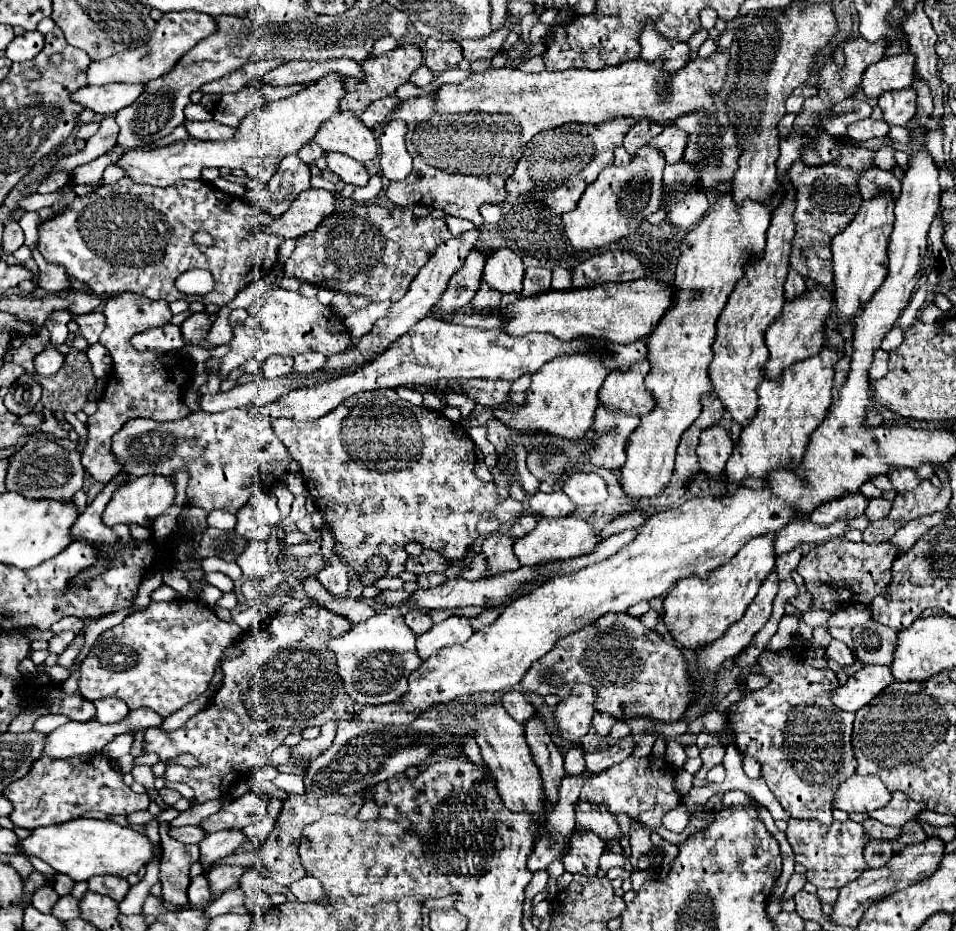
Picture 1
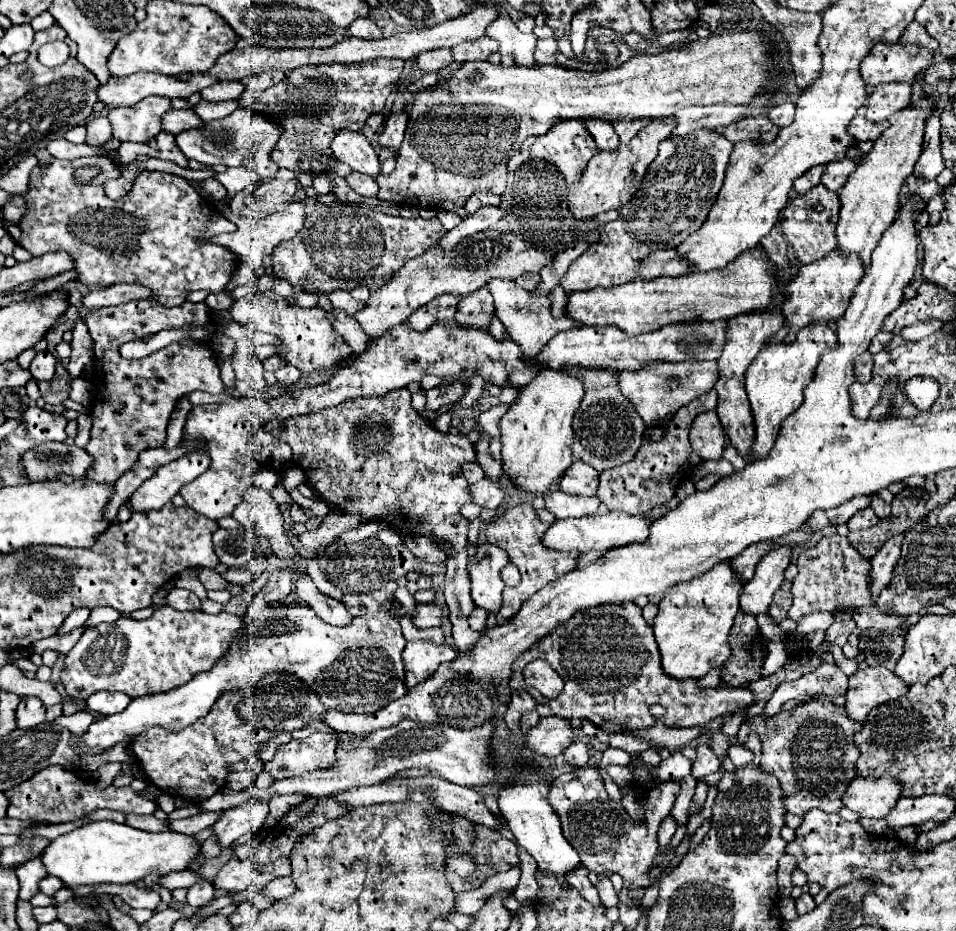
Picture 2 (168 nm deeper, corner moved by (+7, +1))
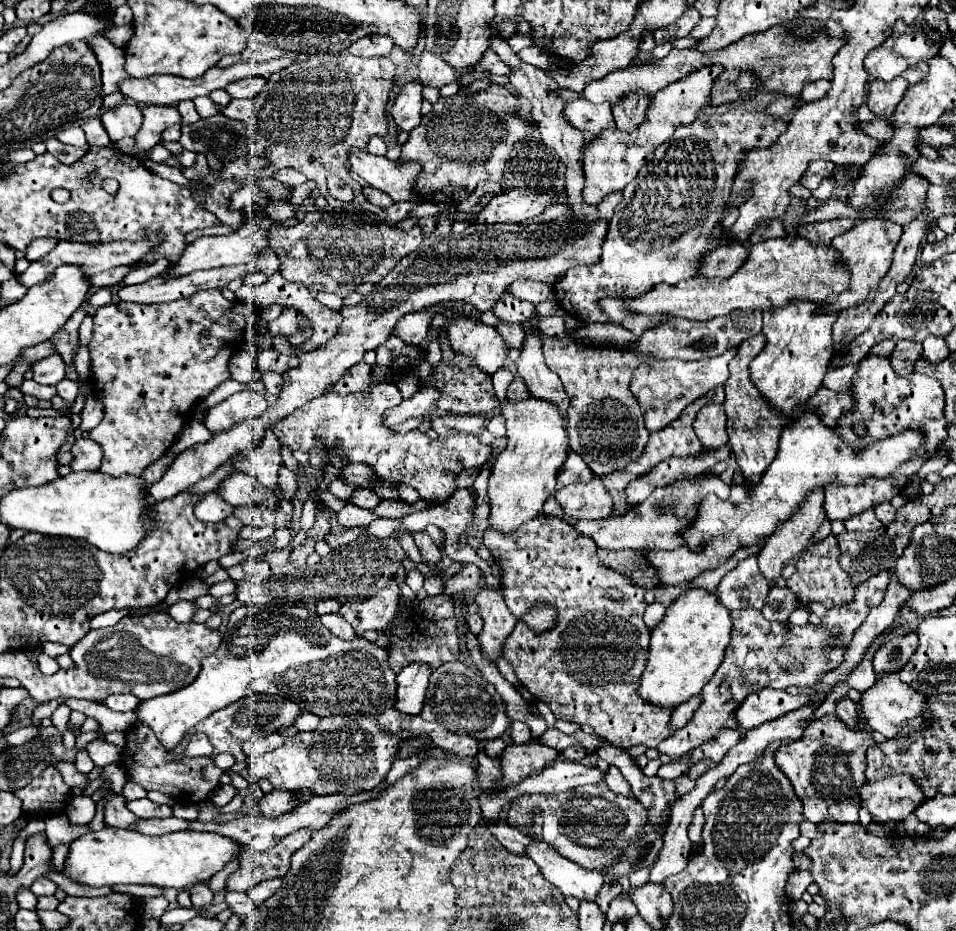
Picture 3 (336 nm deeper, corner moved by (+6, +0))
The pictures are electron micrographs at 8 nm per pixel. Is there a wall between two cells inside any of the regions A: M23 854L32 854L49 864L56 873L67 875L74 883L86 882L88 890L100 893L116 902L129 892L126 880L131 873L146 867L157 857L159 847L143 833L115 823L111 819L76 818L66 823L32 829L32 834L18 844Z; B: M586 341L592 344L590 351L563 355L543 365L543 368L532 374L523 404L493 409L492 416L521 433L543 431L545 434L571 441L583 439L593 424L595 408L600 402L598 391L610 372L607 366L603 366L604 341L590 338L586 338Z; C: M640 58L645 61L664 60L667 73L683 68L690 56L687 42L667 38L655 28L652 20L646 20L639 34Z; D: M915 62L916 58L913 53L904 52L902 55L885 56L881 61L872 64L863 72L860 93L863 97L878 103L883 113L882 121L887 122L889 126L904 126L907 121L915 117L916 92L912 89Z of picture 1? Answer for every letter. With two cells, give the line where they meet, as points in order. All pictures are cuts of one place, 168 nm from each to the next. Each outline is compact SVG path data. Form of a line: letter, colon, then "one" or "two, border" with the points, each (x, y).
A: two, border (125, 878), (113, 875), (96, 875), (85, 881)
B: one
C: one
D: two, border (911, 87), (906, 86), (904, 88), (884, 91), (876, 101)

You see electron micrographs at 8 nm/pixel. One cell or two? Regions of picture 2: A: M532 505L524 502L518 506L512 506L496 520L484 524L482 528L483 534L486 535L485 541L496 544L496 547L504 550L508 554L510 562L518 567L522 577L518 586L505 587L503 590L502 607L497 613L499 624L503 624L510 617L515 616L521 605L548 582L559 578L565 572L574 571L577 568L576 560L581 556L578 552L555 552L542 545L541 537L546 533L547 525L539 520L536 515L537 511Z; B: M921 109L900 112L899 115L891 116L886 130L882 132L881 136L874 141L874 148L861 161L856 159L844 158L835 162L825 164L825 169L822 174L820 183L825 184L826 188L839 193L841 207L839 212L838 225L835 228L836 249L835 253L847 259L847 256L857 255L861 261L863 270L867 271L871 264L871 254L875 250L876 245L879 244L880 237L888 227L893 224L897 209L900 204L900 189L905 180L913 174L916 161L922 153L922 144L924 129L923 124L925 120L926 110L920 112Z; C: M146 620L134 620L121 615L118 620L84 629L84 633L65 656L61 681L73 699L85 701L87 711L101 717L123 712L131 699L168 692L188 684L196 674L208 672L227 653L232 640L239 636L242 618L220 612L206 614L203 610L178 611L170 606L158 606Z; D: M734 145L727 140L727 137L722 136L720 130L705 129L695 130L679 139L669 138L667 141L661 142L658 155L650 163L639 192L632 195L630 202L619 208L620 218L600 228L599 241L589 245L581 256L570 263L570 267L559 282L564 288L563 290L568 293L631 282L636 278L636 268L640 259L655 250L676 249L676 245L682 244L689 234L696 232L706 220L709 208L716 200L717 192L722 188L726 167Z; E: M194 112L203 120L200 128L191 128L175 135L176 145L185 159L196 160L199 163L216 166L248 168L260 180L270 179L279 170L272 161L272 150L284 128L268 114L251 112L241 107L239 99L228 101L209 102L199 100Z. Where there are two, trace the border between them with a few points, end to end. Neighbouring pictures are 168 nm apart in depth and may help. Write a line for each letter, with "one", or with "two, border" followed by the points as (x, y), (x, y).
A: one
B: two, border (860, 161), (849, 174), (839, 192)
C: two, border (130, 699), (123, 692), (101, 689), (93, 691), (84, 700)
D: one
E: two, border (241, 107), (238, 107), (223, 118), (203, 122)

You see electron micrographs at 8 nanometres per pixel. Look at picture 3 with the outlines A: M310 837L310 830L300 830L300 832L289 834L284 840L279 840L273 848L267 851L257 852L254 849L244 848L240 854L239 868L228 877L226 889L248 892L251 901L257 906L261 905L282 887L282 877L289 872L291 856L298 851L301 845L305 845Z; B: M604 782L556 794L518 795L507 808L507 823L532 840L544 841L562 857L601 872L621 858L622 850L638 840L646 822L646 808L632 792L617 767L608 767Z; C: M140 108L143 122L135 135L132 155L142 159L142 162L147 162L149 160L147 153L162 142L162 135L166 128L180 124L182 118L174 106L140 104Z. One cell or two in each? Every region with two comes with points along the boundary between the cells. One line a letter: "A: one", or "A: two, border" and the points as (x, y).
A: two, border (281, 878), (275, 877), (263, 880), (255, 884), (248, 892)
B: two, border (604, 781), (615, 792), (631, 796)
C: one

